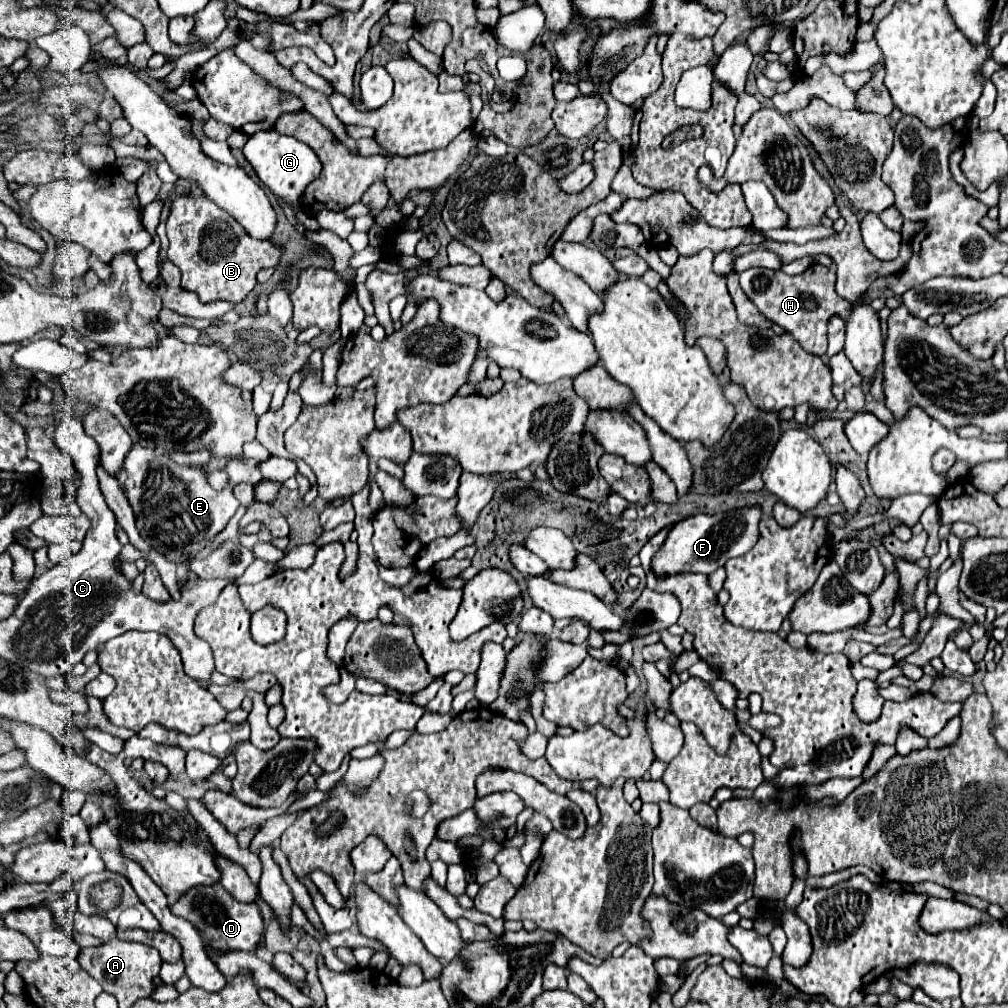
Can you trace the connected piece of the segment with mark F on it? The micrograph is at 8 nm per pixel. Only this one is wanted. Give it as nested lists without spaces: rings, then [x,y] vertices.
[[[751,505],[745,509],[731,509],[725,513],[715,515],[691,515],[685,521],[679,521],[665,539],[665,545],[653,557],[653,573],[667,575],[667,573],[703,573],[709,575],[717,567],[723,567],[725,561],[733,557],[745,555],[759,537],[759,521],[761,521],[761,507]]]

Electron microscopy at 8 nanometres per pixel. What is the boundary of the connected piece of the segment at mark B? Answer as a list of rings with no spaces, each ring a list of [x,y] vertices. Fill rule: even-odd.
[[[203,193],[175,197],[167,219],[169,261],[175,263],[183,275],[181,287],[195,291],[203,303],[229,301],[239,303],[255,287],[259,269],[277,267],[285,251],[269,239],[255,239],[223,209],[213,205]]]

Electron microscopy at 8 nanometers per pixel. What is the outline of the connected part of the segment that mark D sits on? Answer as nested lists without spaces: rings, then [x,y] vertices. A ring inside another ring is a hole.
[[[191,887],[185,891],[173,905],[169,905],[173,915],[179,915],[193,923],[193,927],[199,931],[199,937],[205,945],[211,945],[213,949],[235,949],[235,951],[253,951],[263,935],[263,919],[255,903],[241,903],[237,899],[231,899],[227,903],[227,891],[221,887]],[[191,897],[199,903],[191,903]]]

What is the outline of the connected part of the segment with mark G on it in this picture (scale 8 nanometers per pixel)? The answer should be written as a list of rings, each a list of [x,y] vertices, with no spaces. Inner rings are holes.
[[[275,129],[257,131],[255,135],[249,135],[249,139],[243,147],[243,155],[251,163],[251,167],[259,175],[259,179],[273,191],[273,195],[277,195],[279,199],[293,203],[293,205],[301,205],[301,197],[303,197],[307,185],[313,183],[321,175],[321,169],[323,169],[319,157],[313,153],[313,149],[309,145],[297,141],[295,137],[281,135]]]

